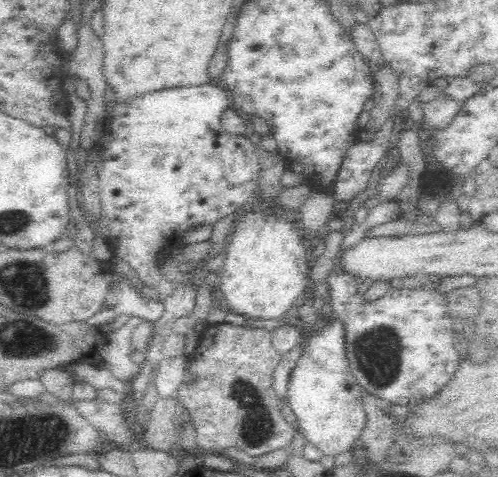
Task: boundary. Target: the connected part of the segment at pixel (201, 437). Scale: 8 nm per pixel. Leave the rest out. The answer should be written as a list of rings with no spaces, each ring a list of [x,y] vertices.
[[[223,322],[208,325],[207,329],[202,331],[199,335],[200,338],[196,352],[194,352],[191,357],[187,358],[187,366],[192,372],[195,372],[197,381],[194,385],[181,384],[178,389],[178,398],[181,402],[180,406],[184,406],[191,416],[191,421],[193,422],[196,432],[195,442],[197,443],[198,449],[202,452],[209,453],[220,452],[222,449],[227,449],[232,446],[240,448],[240,450],[243,450],[250,456],[260,456],[262,454],[268,454],[268,452],[274,452],[274,450],[280,450],[280,448],[288,448],[293,439],[294,429],[287,420],[284,420],[280,410],[280,396],[274,392],[274,386],[272,386],[274,370],[278,368],[283,354],[277,352],[277,350],[272,347],[269,331],[265,328],[250,328],[248,326],[238,326]]]

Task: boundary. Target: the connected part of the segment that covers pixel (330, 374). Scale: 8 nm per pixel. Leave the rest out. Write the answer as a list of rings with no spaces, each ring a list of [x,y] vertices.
[[[333,316],[326,326],[314,332],[309,348],[304,352],[291,371],[286,393],[299,426],[308,442],[322,450],[324,455],[336,456],[341,452],[352,449],[354,442],[360,438],[367,424],[367,414],[360,394],[361,386],[349,369],[346,356],[346,321]]]

